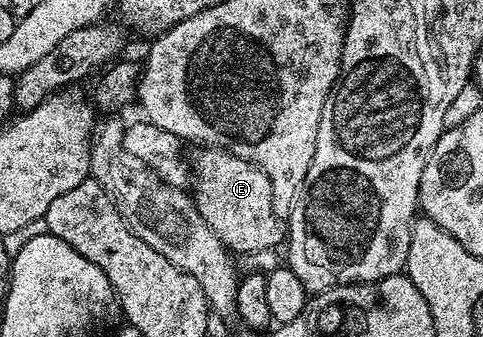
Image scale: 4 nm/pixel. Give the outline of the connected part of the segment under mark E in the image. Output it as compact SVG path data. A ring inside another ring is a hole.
M198 146L188 163L192 173L192 195L196 210L231 253L266 252L284 240L284 224L272 206L272 186L252 162L225 152L223 148Z

